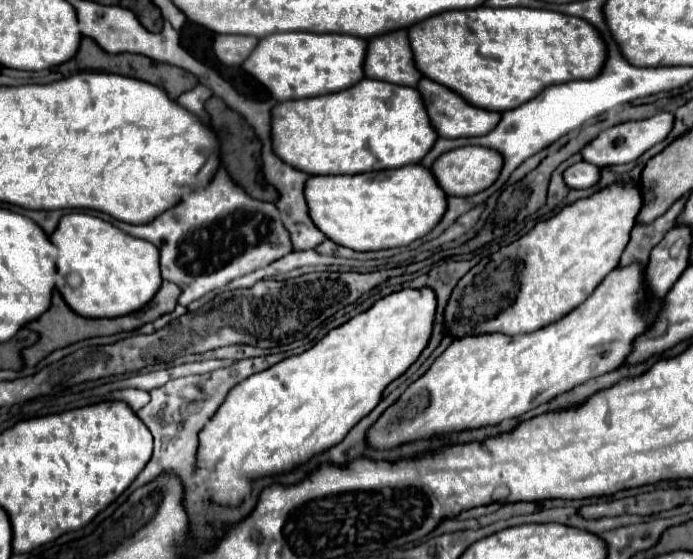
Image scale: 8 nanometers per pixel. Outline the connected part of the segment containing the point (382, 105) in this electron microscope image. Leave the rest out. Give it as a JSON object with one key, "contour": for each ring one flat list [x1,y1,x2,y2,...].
{"contour":[[364,78,358,84,354,84,348,90,342,92,334,92,334,94,324,94,324,96,316,96,316,98,302,98,302,100,286,100,286,102,278,102,272,108,272,150,274,154,282,160,288,162,288,166,306,172,308,176,328,176,328,174,362,174,362,172,372,172,372,170,386,170,386,168,400,168,400,166,408,166,408,164,418,164,420,158,426,156,426,152,432,148,432,144,436,142,436,132,432,130,430,122,428,122,428,114,424,110,424,102,420,102,420,94,416,92,416,88,410,86,392,86,390,82,380,82,380,80,372,80,372,78]]}

